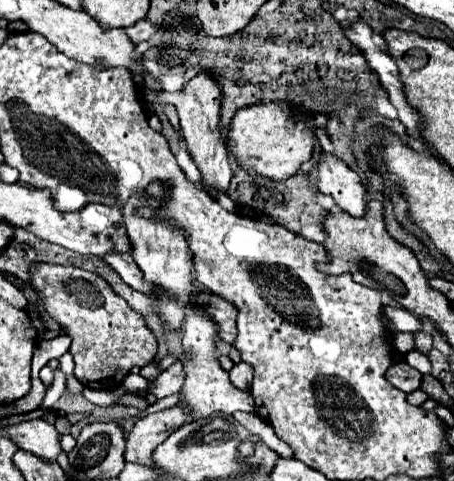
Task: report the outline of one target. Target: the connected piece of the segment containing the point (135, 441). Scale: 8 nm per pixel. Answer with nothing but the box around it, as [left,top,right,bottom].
[125,405,189,463]

